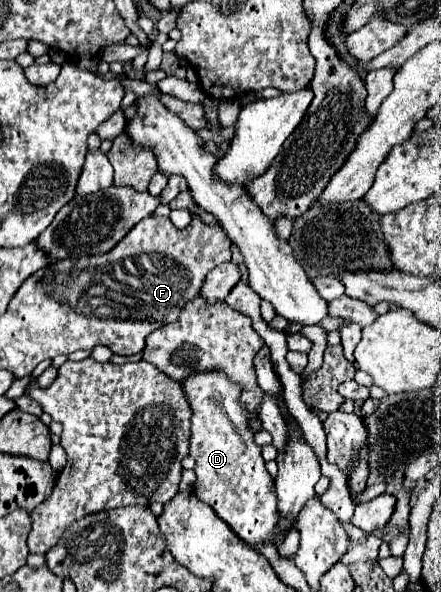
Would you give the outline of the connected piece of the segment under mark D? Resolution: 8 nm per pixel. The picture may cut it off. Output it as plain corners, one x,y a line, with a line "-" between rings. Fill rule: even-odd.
197,373
191,375
185,383
185,393
189,397
189,403
193,407
191,417
191,457
197,461
195,473
197,473
197,491
195,495
209,503
213,511
251,547
259,543
271,543
273,531
277,523
277,497
273,491
273,477
265,469
265,461
261,457
261,447
253,441
253,431
247,427
247,413
239,407
239,395
241,389
231,383
223,373

